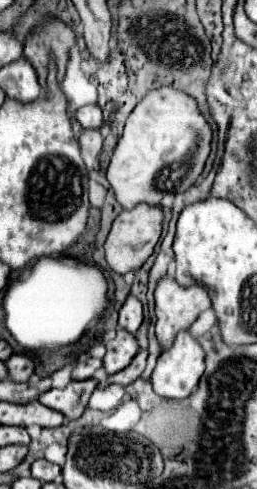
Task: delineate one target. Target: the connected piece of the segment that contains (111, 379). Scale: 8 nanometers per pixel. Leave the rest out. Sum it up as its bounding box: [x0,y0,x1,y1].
[105,350,147,386]

